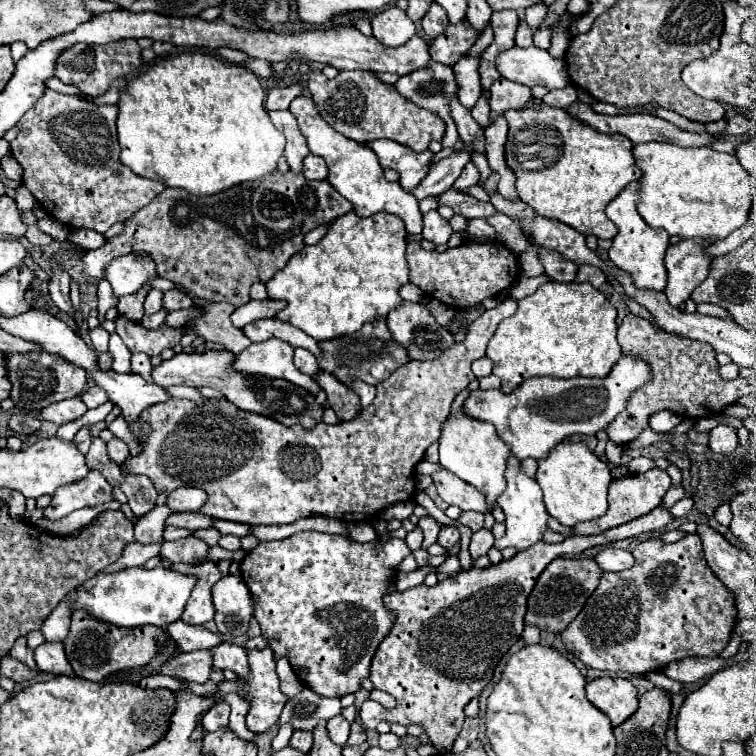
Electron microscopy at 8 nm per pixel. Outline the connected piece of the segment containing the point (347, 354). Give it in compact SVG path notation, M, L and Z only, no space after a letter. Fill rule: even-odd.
M377 318L375 323L365 323L358 335L342 337L340 341L320 341L318 347L322 351L322 355L316 359L318 367L324 373L334 375L346 387L350 387L354 379L360 379L368 385L378 385L382 379L390 377L400 365L408 363L408 353L404 353L404 349L400 349L392 341L385 318ZM372 343L378 343L378 345L372 345Z

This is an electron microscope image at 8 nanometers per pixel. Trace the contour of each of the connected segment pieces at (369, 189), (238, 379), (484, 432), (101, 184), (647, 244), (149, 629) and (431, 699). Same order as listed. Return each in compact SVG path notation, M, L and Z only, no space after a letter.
M296 97L290 103L290 111L298 119L300 131L306 137L306 143L314 155L320 155L326 165L328 165L328 183L342 195L346 197L352 205L354 211L360 217L368 217L378 211L388 211L400 217L404 222L407 234L420 234L423 229L423 216L419 210L419 202L408 191L404 191L398 183L392 183L384 177L384 171L378 163L378 157L372 149L346 139L344 135L336 133L320 115L310 97Z
M208 351L204 355L198 353L178 353L170 361L164 361L162 365L152 369L154 383L160 387L170 387L170 385L188 385L188 387L214 387L218 389L228 401L232 401L236 407L254 411L266 417L276 419L278 423L292 427L292 425L302 425L306 429L316 427L322 421L324 405L316 401L308 389L302 389L298 385L292 385L290 381L284 379L272 379L272 377L248 377L248 373L240 373L232 369L236 355L228 351Z
M460 407L456 413L450 413L442 425L442 433L438 439L438 451L440 451L440 465L460 477L462 481L474 485L478 491L486 493L488 509L494 507L496 497L504 491L506 479L506 459L510 455L508 445L500 439L494 425L488 421L480 421L470 417L464 407Z
M46 89L44 95L24 113L18 121L20 133L10 143L12 155L22 165L22 185L42 203L42 207L74 229L92 229L96 233L106 233L118 221L130 219L138 209L146 207L158 193L164 191L160 181L148 181L140 175L134 175L118 159L118 137L116 137L116 105L96 105L82 95L64 95L52 89Z
M638 181L630 183L616 199L612 199L606 207L606 217L618 227L618 235L612 239L612 247L608 249L608 259L614 267L626 271L632 277L632 283L638 289L654 289L664 291L666 287L666 267L664 267L664 253L670 245L670 235L664 229L652 229L636 211L638 201Z
M84 609L72 615L70 633L64 639L66 657L74 669L74 673L88 681L104 681L108 675L116 675L126 669L144 667L156 655L156 637L158 641L166 639L166 633L154 625L140 625L136 629L124 629L116 625L104 625L104 621L92 621Z
M660 507L656 513L608 529L608 533L572 535L562 543L538 541L532 549L518 551L512 559L500 561L498 565L484 569L472 567L434 587L418 585L408 591L386 595L384 603L396 613L398 621L372 659L370 681L376 689L390 693L396 699L396 707L384 709L376 701L364 701L360 707L362 725L366 729L376 729L380 721L400 723L404 727L416 723L440 753L448 753L464 725L466 703L478 697L492 679L498 661L520 639L524 631L526 599L546 565L556 557L578 555L594 545L610 545L644 531L660 531L672 521L674 515L670 509Z

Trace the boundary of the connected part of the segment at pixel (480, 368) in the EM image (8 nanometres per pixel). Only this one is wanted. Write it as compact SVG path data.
M482 357L482 359L476 359L472 363L472 371L476 377L486 377L492 373L492 361L488 357Z

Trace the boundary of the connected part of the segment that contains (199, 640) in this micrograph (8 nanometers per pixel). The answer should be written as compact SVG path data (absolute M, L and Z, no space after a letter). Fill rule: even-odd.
M174 621L166 627L168 635L178 643L180 651L196 651L196 649L212 649L222 643L220 633L212 633L206 627L188 625L184 621Z

